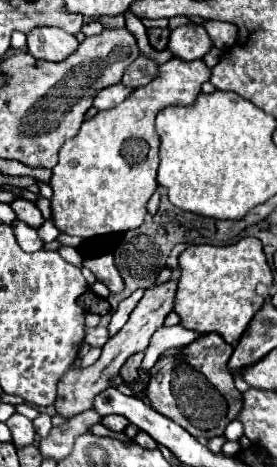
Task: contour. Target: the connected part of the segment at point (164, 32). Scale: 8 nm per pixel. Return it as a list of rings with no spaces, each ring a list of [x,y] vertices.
[[[152,28],[152,30],[148,30],[148,42],[158,52],[168,46],[168,36],[170,36],[168,28]]]

